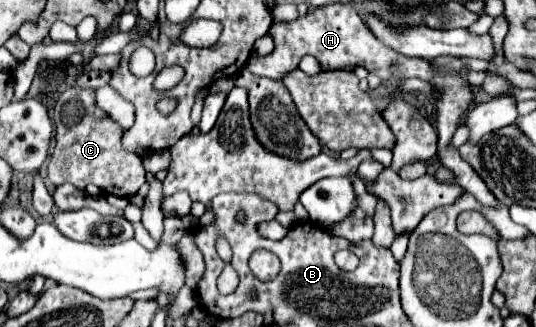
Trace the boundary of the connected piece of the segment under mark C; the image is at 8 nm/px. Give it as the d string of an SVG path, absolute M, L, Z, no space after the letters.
M67 88L55 104L55 150L49 160L47 176L59 186L71 182L77 188L95 184L101 190L117 196L133 196L145 184L145 168L137 154L127 152L121 146L123 128L97 106L93 88Z

